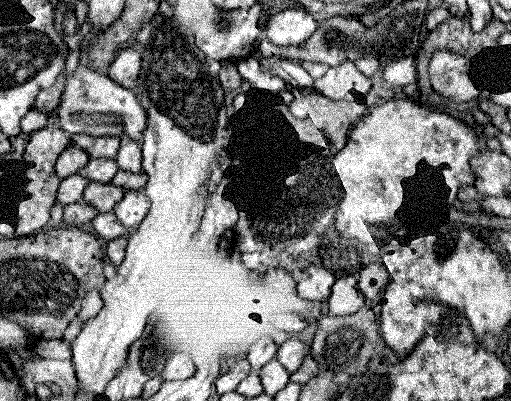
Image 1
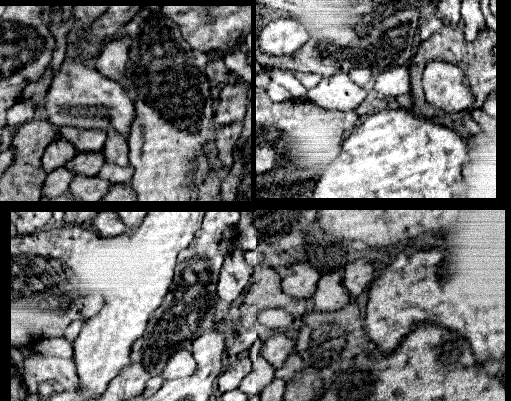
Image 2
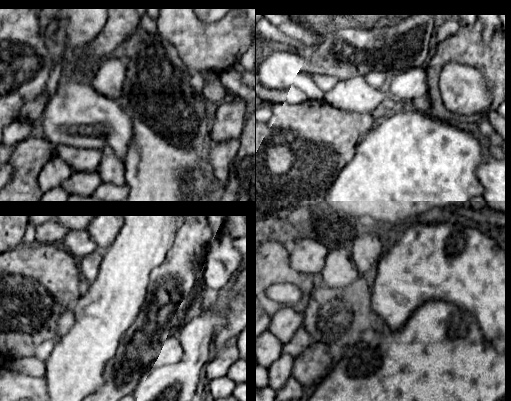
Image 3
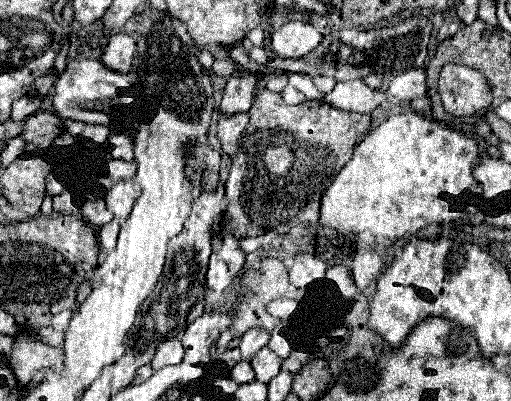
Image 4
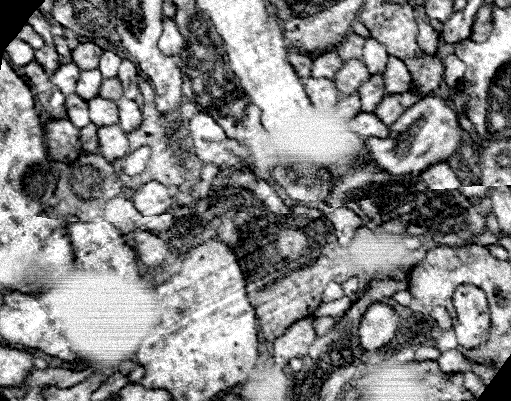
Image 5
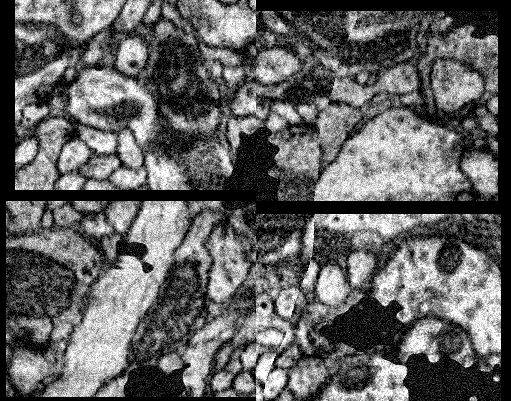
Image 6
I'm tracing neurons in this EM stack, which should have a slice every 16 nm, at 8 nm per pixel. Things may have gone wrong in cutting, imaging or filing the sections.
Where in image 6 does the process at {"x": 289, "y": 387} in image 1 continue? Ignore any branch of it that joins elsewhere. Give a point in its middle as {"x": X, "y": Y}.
{"x": 277, "y": 381}

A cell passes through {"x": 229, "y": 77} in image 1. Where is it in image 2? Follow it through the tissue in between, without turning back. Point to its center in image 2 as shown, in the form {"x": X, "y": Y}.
{"x": 216, "y": 70}

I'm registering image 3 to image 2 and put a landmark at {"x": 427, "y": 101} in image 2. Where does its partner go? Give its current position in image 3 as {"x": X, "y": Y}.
{"x": 443, "y": 103}

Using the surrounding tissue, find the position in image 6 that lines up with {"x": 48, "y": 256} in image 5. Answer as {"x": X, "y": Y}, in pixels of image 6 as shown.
{"x": 427, "y": 343}

